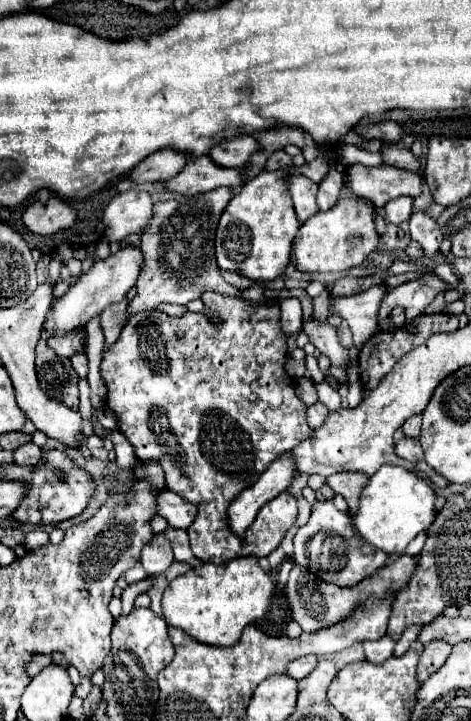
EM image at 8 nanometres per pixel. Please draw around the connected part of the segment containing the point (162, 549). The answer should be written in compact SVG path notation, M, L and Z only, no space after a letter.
M154 535L150 545L142 549L140 563L144 565L148 575L162 575L172 565L172 561L174 561L172 547L164 535Z

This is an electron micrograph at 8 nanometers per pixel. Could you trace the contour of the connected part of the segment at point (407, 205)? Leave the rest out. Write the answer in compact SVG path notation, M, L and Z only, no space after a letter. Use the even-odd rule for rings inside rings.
M396 197L384 205L384 211L386 211L388 223L400 225L400 223L408 221L408 217L412 213L412 199L410 197Z

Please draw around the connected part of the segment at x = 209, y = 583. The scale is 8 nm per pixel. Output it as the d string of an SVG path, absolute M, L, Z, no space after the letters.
M248 555L236 557L234 561L222 565L202 563L200 567L176 577L164 591L162 609L168 625L186 631L190 637L196 637L202 643L228 647L240 639L242 629L248 623L266 615L272 593L274 583L270 575L258 565L254 555Z

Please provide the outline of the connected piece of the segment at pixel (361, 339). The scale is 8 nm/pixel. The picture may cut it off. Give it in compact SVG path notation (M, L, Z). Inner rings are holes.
M378 285L350 297L334 299L332 313L340 313L342 319L346 319L358 349L378 331L378 309L388 289L388 285Z

